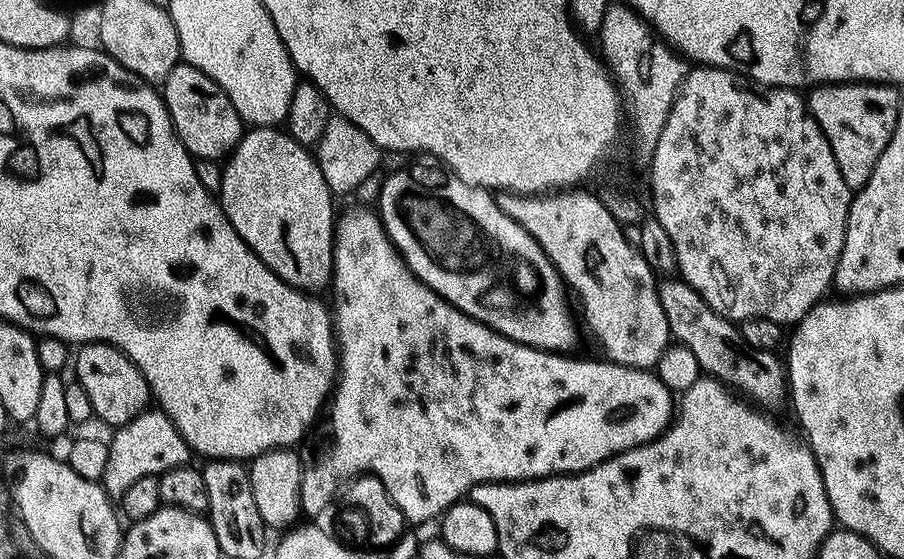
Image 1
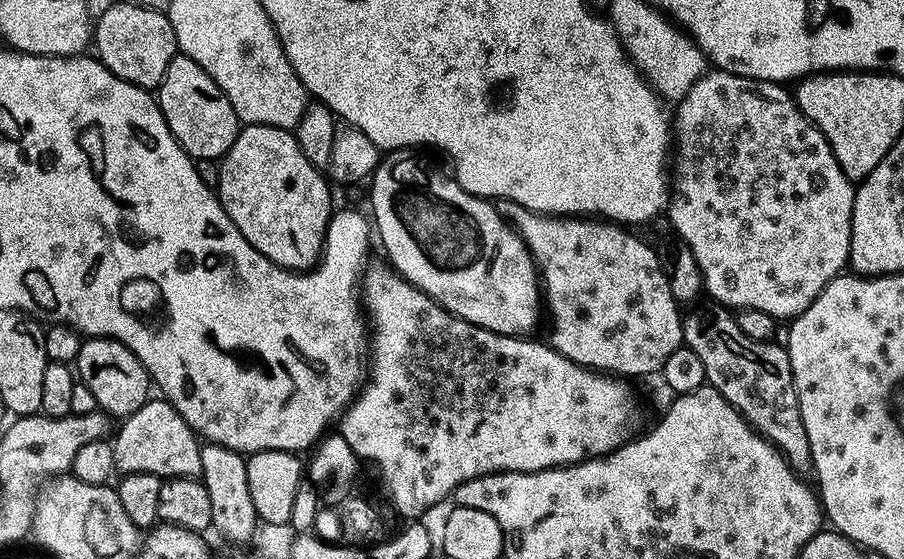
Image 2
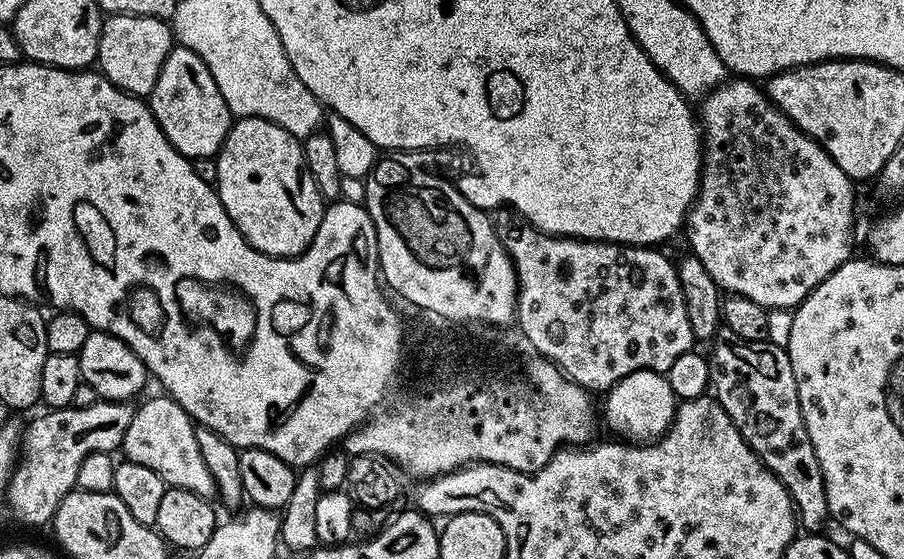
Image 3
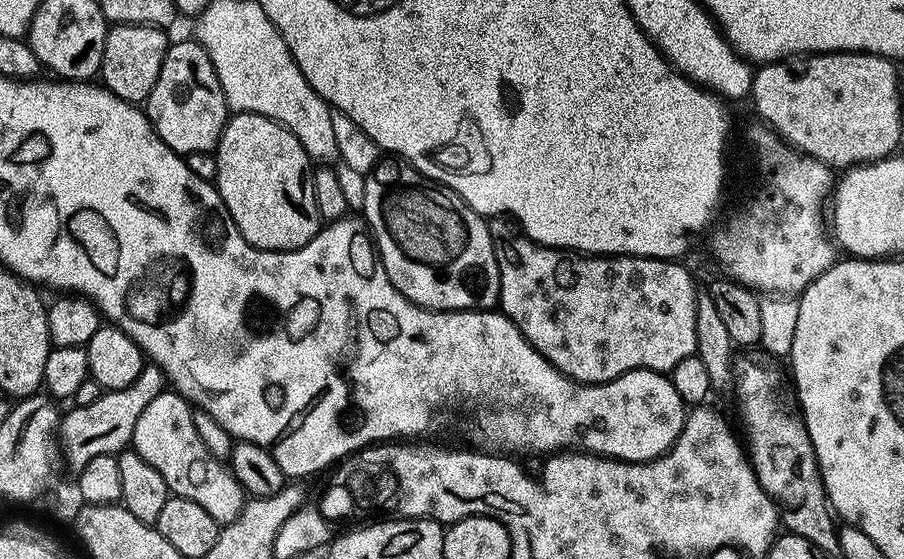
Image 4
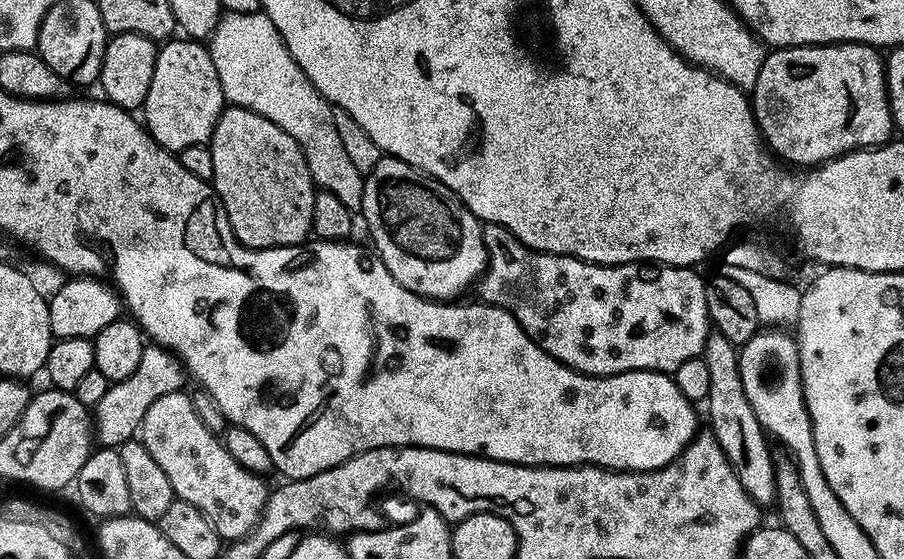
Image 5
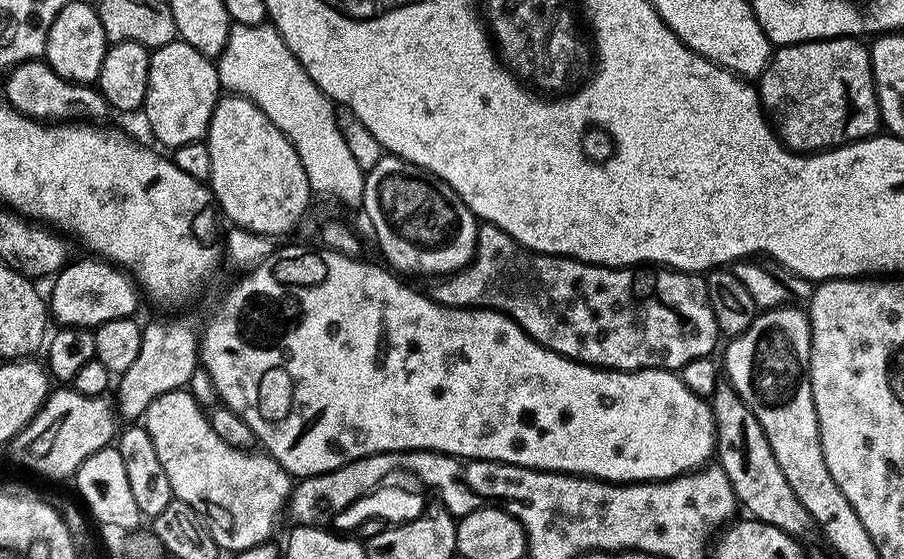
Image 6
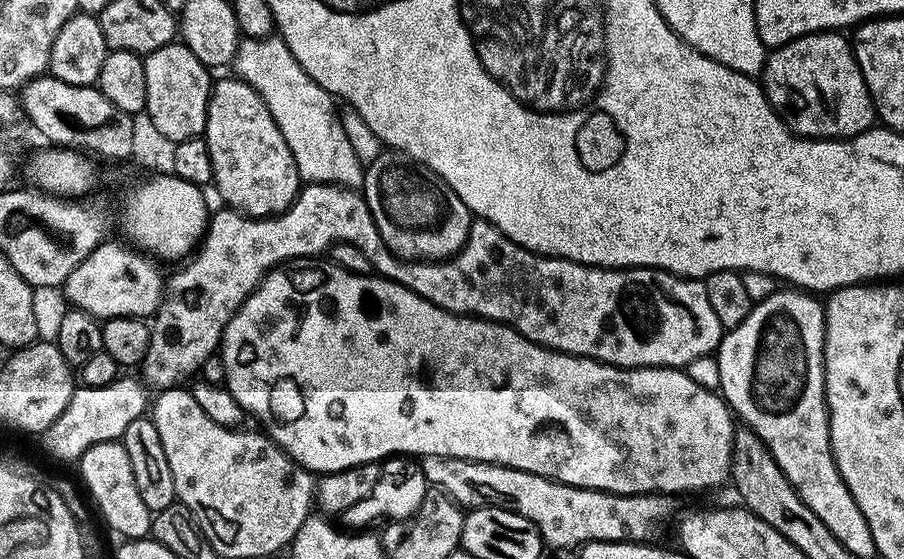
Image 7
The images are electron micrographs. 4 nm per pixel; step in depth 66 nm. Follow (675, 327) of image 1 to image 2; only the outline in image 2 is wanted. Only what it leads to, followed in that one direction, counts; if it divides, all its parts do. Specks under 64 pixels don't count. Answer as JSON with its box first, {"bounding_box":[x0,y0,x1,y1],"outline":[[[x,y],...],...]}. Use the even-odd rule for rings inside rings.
{"bounding_box":[682,312,811,473],"outline":[[[692,312],[689,316],[687,313],[682,321],[684,344],[702,362],[707,383],[744,415],[744,420],[758,435],[779,448],[793,472],[811,473],[810,438],[806,438],[806,426],[802,426],[787,347],[780,342],[763,344],[746,338],[746,334],[738,330],[731,315],[720,316],[715,320],[712,316]]]}

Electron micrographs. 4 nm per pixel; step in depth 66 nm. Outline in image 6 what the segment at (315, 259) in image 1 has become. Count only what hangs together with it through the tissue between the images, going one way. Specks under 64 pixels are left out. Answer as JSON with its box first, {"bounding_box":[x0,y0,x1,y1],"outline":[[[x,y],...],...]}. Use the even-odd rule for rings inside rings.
{"bounding_box":[206,94,314,238],"outline":[[[224,94],[210,118],[206,143],[210,150],[210,170],[212,178],[210,187],[219,211],[237,228],[245,228],[254,234],[262,234],[269,238],[284,236],[292,232],[300,224],[300,219],[308,212],[308,203],[314,199],[310,182],[306,178],[306,170],[288,140],[262,110],[245,96]]]}

